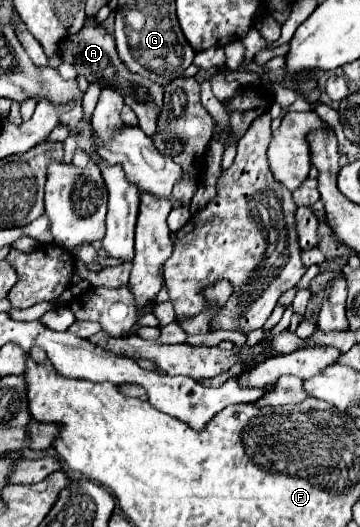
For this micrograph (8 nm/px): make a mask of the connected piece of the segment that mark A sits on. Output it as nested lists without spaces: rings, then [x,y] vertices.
[[[88,16],[86,24],[82,26],[82,32],[76,32],[76,36],[62,40],[62,48],[58,48],[58,58],[60,58],[60,62],[70,62],[72,66],[76,66],[76,72],[80,76],[84,76],[88,82],[96,82],[96,84],[100,84],[100,88],[118,88],[118,92],[122,92],[122,96],[124,96],[124,104],[128,104],[136,112],[138,126],[148,136],[154,134],[156,116],[162,108],[164,88],[144,76],[132,74],[126,68],[126,64],[122,64],[118,52],[116,52],[114,36],[96,18]]]

